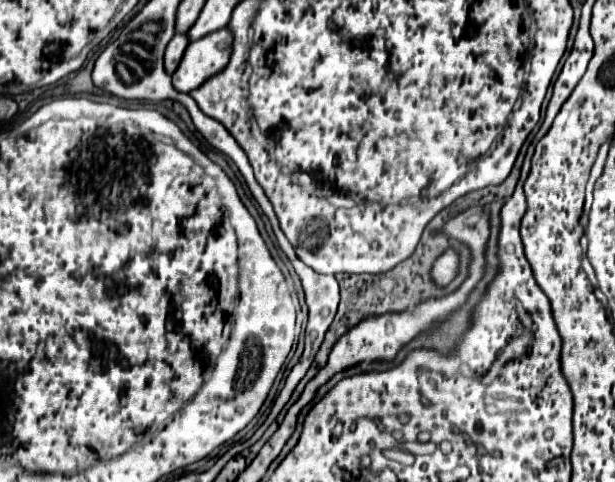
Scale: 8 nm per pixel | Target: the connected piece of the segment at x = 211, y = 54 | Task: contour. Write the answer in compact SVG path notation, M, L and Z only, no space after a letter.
M227 28L191 42L173 74L173 86L179 92L191 92L209 76L225 68L231 54L231 34Z

